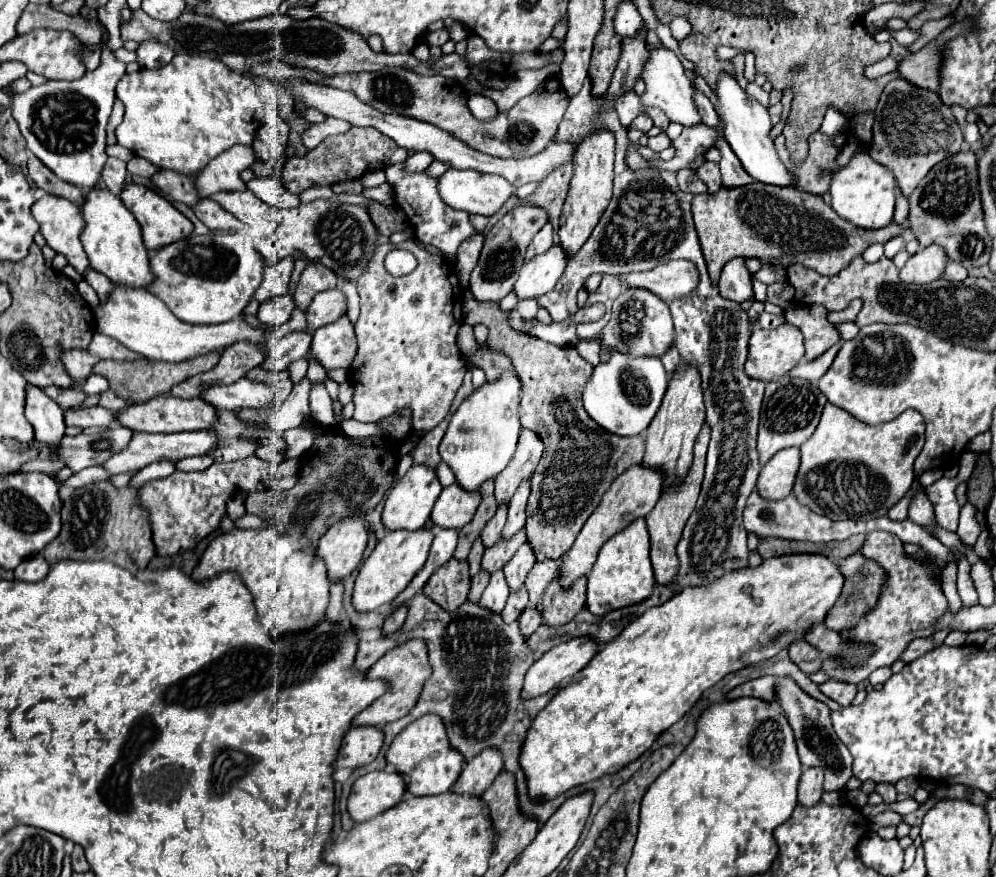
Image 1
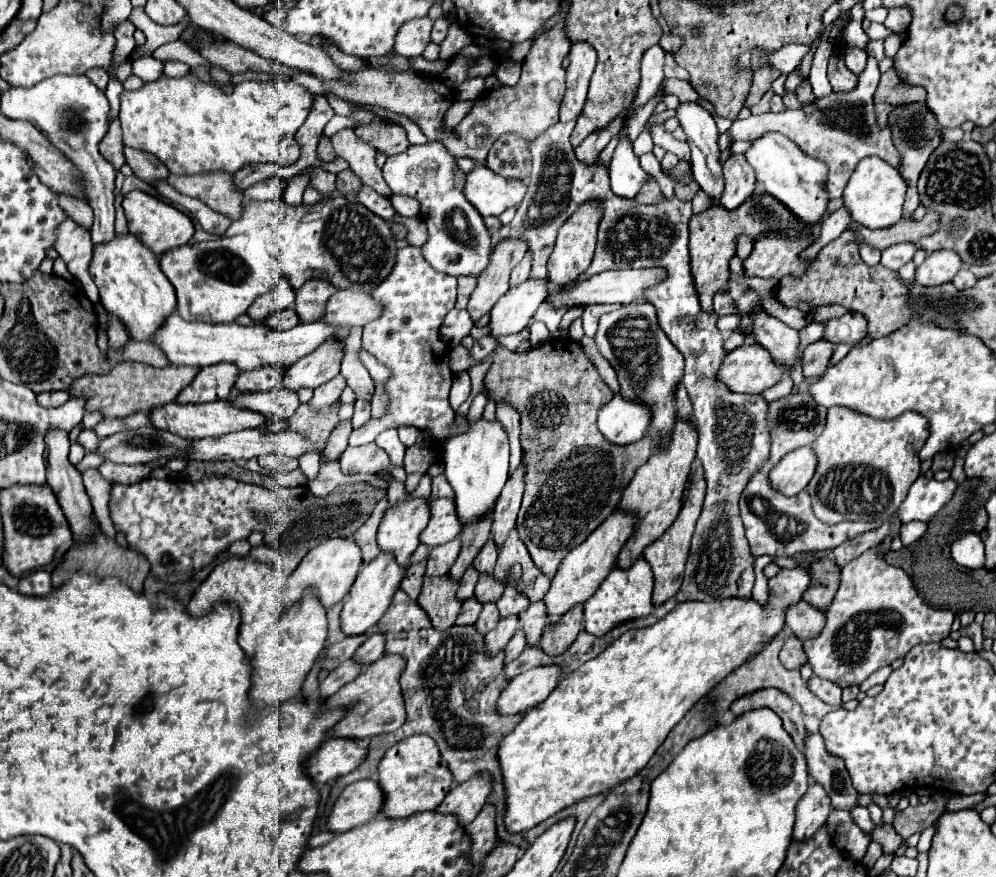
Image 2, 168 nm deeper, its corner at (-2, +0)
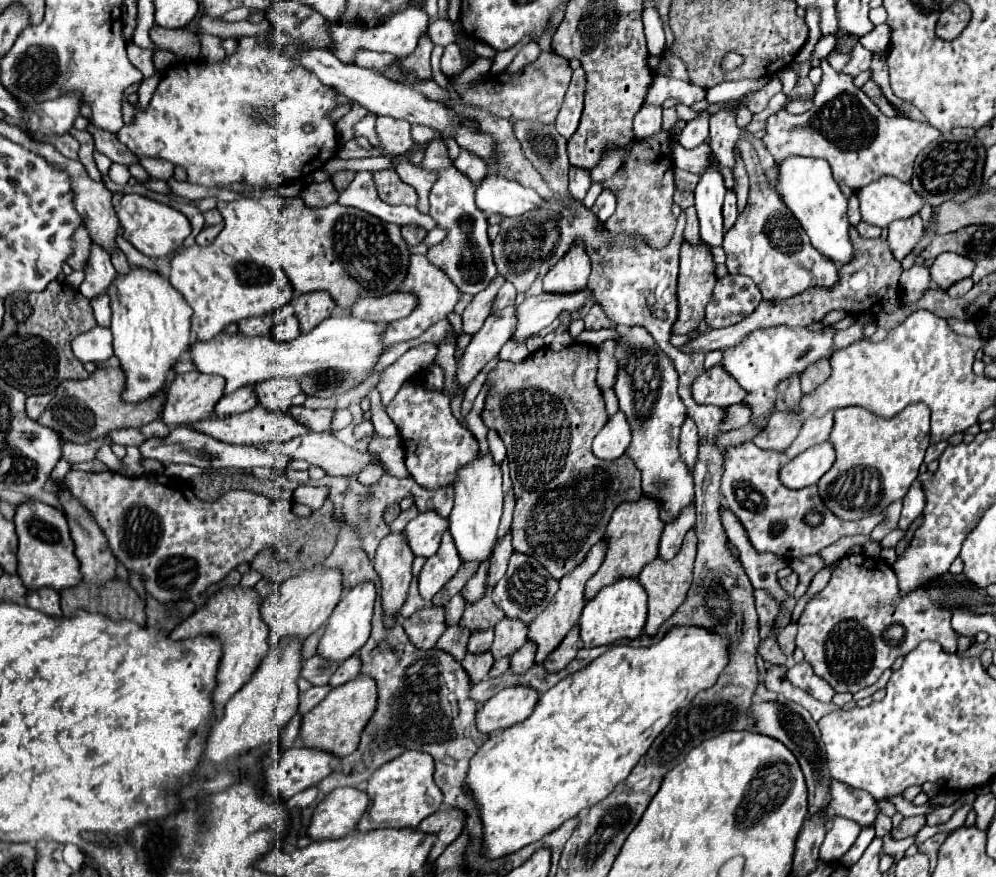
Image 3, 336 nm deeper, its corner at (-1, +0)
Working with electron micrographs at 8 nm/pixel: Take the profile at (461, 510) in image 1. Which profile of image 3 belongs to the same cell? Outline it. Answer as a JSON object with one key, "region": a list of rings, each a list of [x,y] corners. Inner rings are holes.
{"region":[[[425,510],[417,518],[413,518],[403,532],[413,554],[429,558],[437,552],[439,540],[445,530],[449,530],[449,520],[443,518],[437,510]]]}

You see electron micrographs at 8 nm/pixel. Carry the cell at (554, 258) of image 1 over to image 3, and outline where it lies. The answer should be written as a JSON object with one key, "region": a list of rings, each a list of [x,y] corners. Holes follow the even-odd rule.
{"region":[[[507,306],[491,314],[483,328],[475,332],[471,344],[465,348],[463,360],[457,366],[457,382],[467,388],[467,384],[477,376],[477,372],[499,354],[505,342],[515,334],[515,306]]]}

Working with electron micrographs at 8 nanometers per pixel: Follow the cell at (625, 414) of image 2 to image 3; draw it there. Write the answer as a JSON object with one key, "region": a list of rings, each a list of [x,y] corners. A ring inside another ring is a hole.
{"region":[[[617,410],[595,436],[593,454],[603,460],[615,460],[625,454],[627,444],[631,444],[631,426],[623,412]]]}

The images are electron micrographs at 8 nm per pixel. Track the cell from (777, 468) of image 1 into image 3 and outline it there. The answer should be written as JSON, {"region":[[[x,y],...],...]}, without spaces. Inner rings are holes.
{"region":[[[829,442],[811,446],[809,450],[801,452],[779,470],[779,480],[783,486],[793,490],[813,486],[833,466],[833,460],[835,450]]]}

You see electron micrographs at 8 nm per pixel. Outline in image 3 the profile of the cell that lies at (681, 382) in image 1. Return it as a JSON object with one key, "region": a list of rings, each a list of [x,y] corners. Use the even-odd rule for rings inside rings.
{"region":[[[643,494],[639,500],[627,500],[627,502],[619,504],[619,508],[615,508],[615,512],[607,524],[607,530],[605,530],[605,538],[609,540],[609,550],[607,550],[605,560],[603,560],[601,568],[597,570],[597,574],[593,578],[589,578],[589,582],[585,586],[585,596],[593,598],[607,584],[617,582],[619,578],[625,578],[625,576],[637,576],[641,572],[641,568],[657,556],[663,528],[665,528],[665,522],[661,520],[659,500]]]}

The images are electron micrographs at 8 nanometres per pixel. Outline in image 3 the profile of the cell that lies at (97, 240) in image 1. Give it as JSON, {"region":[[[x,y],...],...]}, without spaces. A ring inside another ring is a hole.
{"region":[[[131,266],[129,272],[117,272],[111,288],[107,288],[111,298],[111,332],[115,356],[127,374],[127,386],[123,390],[123,400],[139,402],[155,392],[167,388],[171,382],[171,366],[187,352],[191,344],[191,306],[171,288],[171,282],[157,272],[147,268]]]}

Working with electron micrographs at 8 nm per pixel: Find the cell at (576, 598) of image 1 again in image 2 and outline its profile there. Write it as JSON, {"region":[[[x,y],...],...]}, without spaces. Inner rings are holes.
{"region":[[[578,604],[576,608],[566,612],[566,616],[560,618],[560,624],[556,624],[556,628],[546,626],[544,636],[540,638],[540,648],[548,656],[560,656],[570,648],[570,644],[576,640],[576,636],[582,630],[584,630],[582,628],[582,606]]]}

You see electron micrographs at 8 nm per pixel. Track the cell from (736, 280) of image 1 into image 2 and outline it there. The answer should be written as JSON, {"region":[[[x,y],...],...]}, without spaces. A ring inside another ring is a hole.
{"region":[[[762,308],[752,316],[756,316],[756,342],[770,352],[776,364],[786,366],[790,370],[798,360],[798,332],[788,328],[774,316],[768,316]]]}

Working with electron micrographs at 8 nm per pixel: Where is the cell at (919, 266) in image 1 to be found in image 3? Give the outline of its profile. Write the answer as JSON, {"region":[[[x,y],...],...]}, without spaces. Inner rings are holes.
{"region":[[[943,252],[933,260],[933,264],[929,268],[931,282],[937,288],[947,290],[957,280],[971,276],[973,266],[975,266],[975,262],[965,258],[965,256],[959,256],[959,254],[953,254],[953,252]]]}

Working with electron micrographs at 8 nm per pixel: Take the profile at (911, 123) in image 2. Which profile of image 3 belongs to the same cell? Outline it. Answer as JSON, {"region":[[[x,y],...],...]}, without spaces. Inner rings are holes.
{"region":[[[915,214],[911,220],[895,220],[889,226],[889,246],[897,260],[903,260],[919,242],[923,234],[923,220]]]}

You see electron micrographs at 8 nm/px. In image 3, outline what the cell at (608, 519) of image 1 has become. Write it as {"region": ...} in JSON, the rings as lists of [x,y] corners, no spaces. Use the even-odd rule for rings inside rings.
{"region":[[[599,540],[597,544],[593,544],[591,552],[587,552],[583,564],[579,564],[579,568],[575,568],[573,572],[569,572],[567,576],[563,576],[559,580],[559,592],[555,594],[555,598],[551,600],[551,604],[547,604],[547,608],[529,624],[529,638],[533,642],[537,642],[537,656],[535,656],[535,662],[543,662],[547,658],[547,654],[567,636],[567,632],[571,630],[571,626],[577,624],[579,616],[581,616],[581,610],[585,608],[587,604],[587,598],[585,598],[585,584],[587,580],[599,570],[601,562],[605,560],[605,554],[607,554],[607,540]]]}

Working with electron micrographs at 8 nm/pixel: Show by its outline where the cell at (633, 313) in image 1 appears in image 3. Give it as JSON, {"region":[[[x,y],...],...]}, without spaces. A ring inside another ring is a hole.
{"region":[[[631,326],[631,328],[617,328],[617,332],[619,340],[615,342],[617,344],[615,358],[619,364],[619,372],[613,388],[619,398],[619,410],[625,412],[633,428],[633,440],[625,454],[641,470],[643,492],[647,496],[661,500],[663,520],[671,522],[673,518],[677,518],[681,508],[685,508],[695,498],[693,476],[685,468],[677,450],[679,430],[687,416],[683,400],[679,398],[677,392],[679,378],[669,356],[661,352],[661,348],[655,344],[655,340],[651,340],[645,328]]]}

